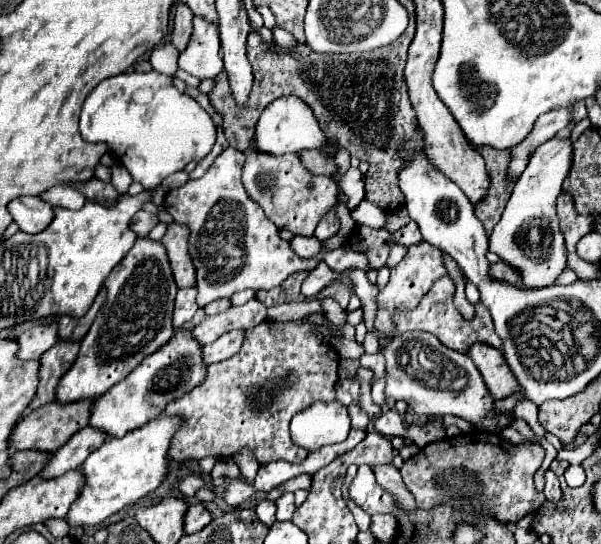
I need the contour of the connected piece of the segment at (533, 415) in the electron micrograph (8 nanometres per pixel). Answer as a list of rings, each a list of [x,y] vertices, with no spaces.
[[[527,397],[519,399],[517,405],[515,405],[515,409],[513,409],[513,415],[519,417],[519,419],[525,419],[529,423],[529,427],[537,433],[537,437],[545,439],[547,431],[537,423],[537,405],[531,399],[527,399]]]

